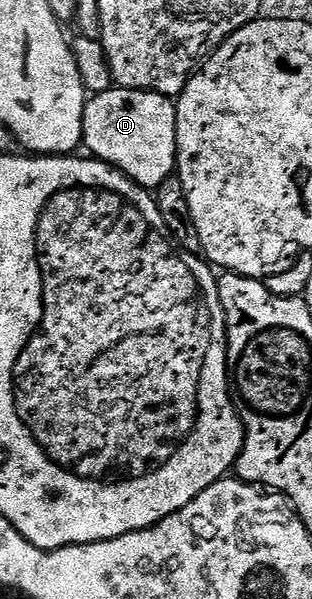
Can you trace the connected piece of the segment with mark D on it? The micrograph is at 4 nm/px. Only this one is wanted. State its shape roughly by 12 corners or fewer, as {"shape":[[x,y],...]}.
{"shape":[[112,88],[86,103],[90,155],[156,191],[177,170],[177,102]]}

